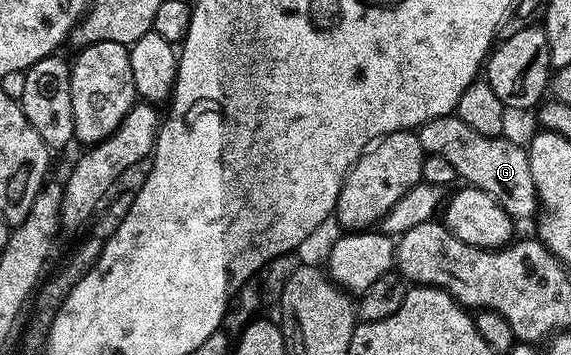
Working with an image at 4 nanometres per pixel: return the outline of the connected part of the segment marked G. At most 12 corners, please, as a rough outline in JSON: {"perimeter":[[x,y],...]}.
{"perimeter":[[445,114],[417,127],[426,154],[511,218],[539,209],[530,156]]}

